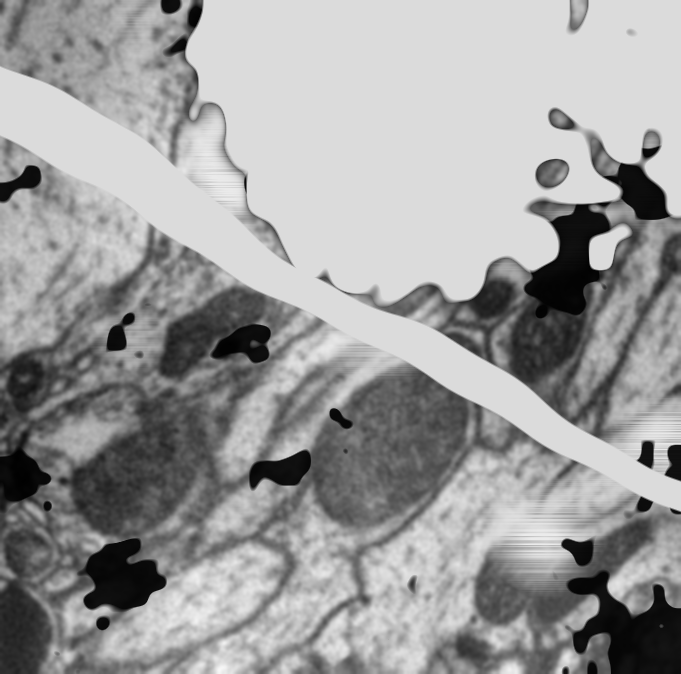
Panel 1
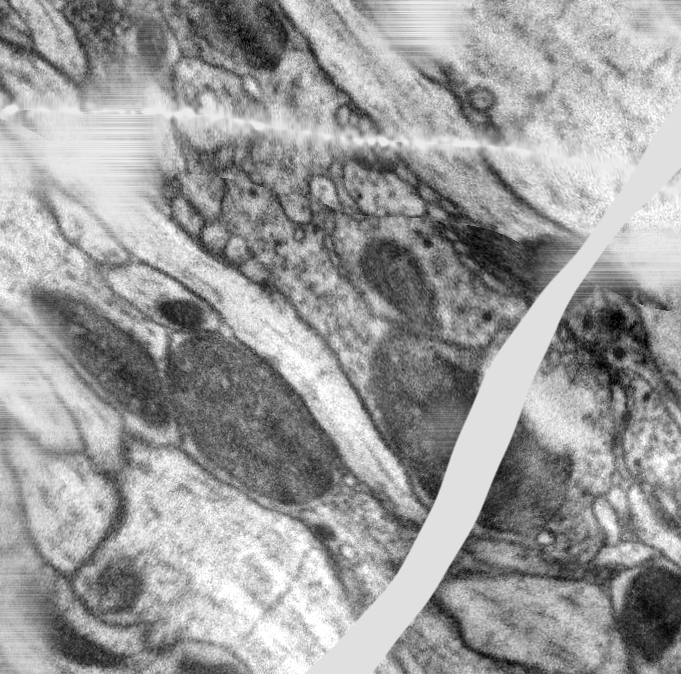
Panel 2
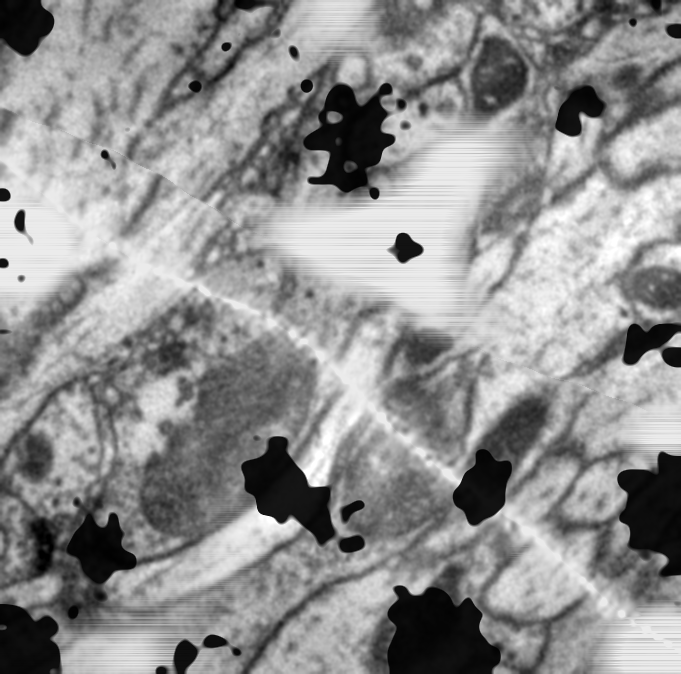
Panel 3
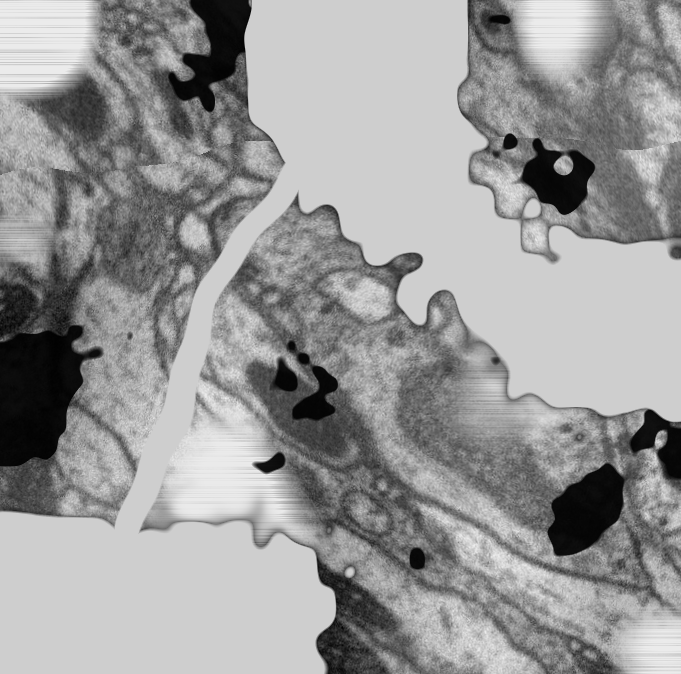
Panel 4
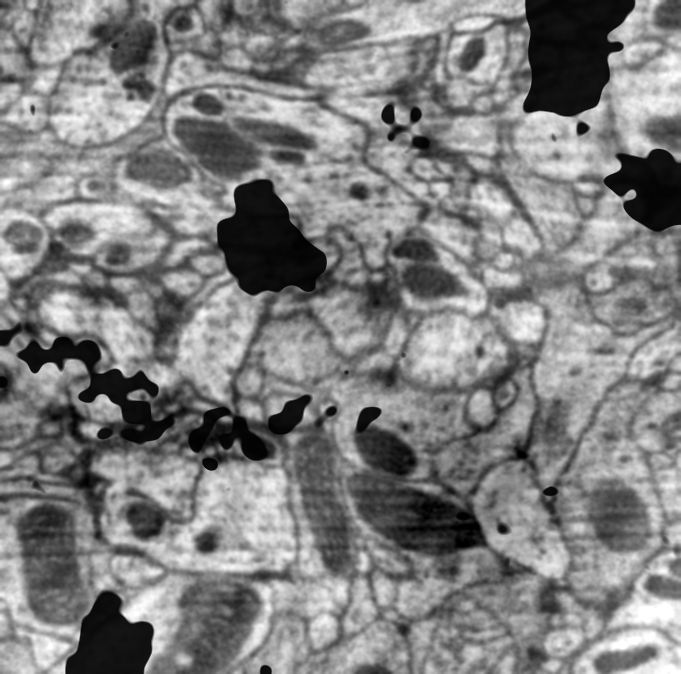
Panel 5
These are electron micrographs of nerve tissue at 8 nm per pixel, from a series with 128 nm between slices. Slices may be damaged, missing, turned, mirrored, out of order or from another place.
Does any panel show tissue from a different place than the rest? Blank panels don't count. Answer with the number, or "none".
5

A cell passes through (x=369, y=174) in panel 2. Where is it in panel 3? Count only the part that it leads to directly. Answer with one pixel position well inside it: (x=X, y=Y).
(x=246, y=208)

